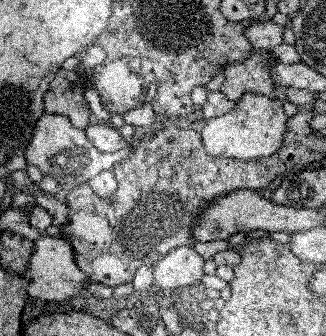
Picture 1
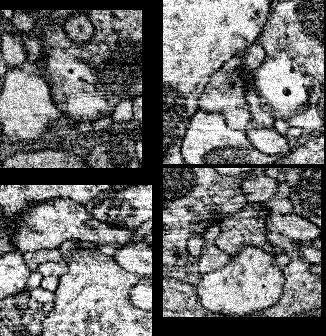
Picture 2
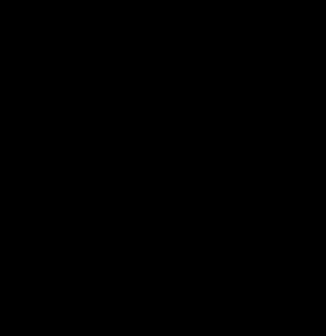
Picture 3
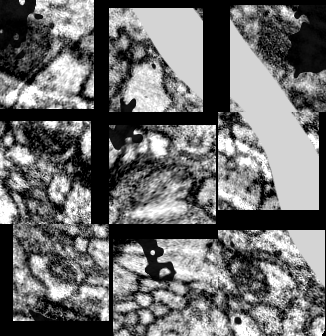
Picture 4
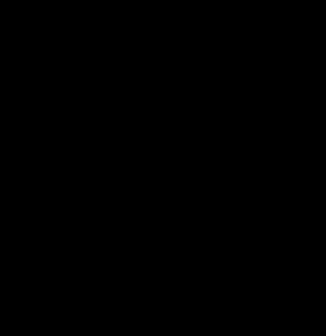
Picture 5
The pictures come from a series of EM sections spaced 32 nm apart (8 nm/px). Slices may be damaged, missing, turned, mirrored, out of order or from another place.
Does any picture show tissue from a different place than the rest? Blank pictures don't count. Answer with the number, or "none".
none

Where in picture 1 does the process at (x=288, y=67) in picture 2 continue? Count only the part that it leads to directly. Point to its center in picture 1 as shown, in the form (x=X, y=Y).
(x=171, y=34)

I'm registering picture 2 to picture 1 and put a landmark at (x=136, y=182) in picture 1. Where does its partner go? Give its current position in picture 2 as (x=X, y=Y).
(x=113, y=28)

